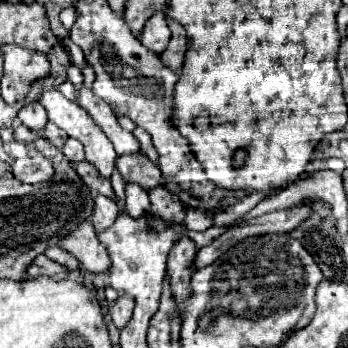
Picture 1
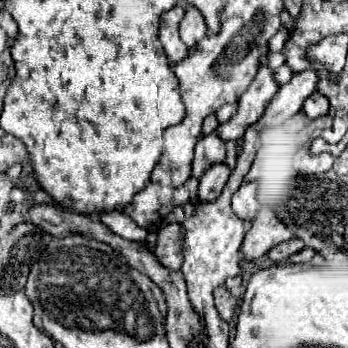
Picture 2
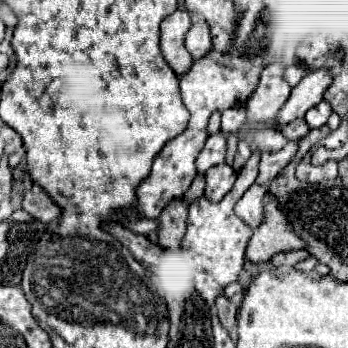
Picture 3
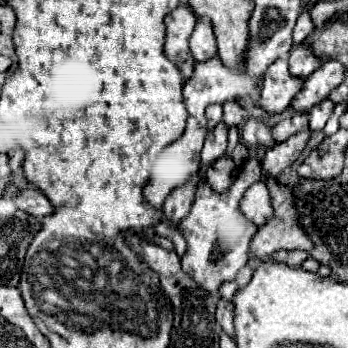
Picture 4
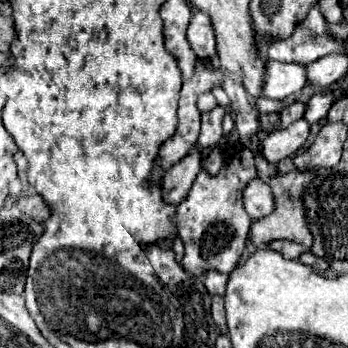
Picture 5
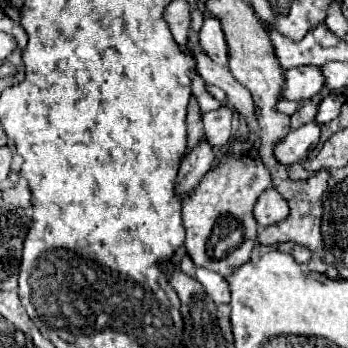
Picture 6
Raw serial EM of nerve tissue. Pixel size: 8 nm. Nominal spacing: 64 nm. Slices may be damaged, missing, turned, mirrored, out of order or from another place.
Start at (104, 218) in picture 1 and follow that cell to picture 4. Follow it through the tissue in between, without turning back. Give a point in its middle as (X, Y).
(256, 206)

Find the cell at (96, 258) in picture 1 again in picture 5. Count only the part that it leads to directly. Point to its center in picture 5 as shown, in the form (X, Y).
(287, 222)

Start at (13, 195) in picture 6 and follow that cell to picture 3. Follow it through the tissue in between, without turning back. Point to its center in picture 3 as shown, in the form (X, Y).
(44, 208)

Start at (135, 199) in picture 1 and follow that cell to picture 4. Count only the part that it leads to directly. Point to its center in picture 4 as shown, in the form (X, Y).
(219, 176)

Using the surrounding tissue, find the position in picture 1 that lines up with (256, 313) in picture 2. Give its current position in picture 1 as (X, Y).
(90, 322)

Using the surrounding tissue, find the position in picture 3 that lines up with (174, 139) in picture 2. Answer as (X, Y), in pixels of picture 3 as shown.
(175, 148)

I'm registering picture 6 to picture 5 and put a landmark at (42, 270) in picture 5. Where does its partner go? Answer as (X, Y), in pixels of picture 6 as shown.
(36, 263)

